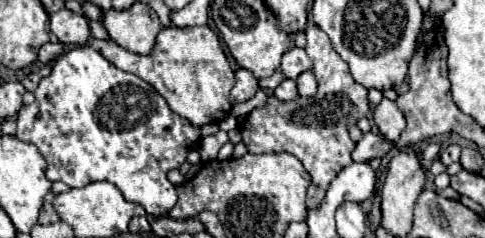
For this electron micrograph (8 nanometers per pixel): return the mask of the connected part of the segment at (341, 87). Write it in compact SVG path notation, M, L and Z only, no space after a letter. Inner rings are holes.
M307 26L307 54L313 60L313 72L319 82L317 94L311 98L295 98L291 102L277 100L269 94L265 106L249 112L243 126L243 142L251 154L267 154L267 152L289 152L301 160L305 170L311 174L311 186L307 188L307 208L317 208L321 204L327 186L331 180L353 162L351 154L355 142L351 138L343 138L343 128L357 124L369 112L367 90L357 84L349 72L349 66L341 56L333 50L329 36L317 28Z

